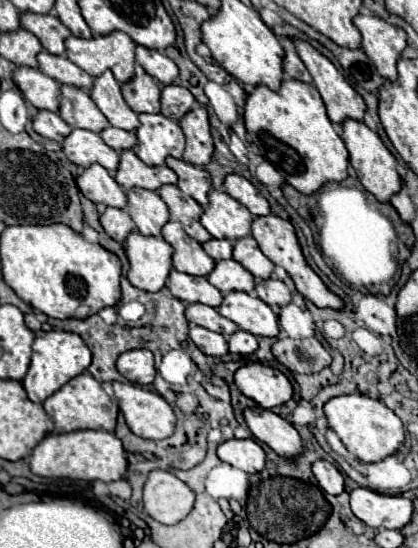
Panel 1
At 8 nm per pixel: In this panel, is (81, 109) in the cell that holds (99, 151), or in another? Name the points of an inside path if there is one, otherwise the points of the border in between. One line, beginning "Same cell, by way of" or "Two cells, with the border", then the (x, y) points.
Two cells, with the border (72, 129), (90, 130), (91, 132), (96, 132), (97, 134), (100, 134)

